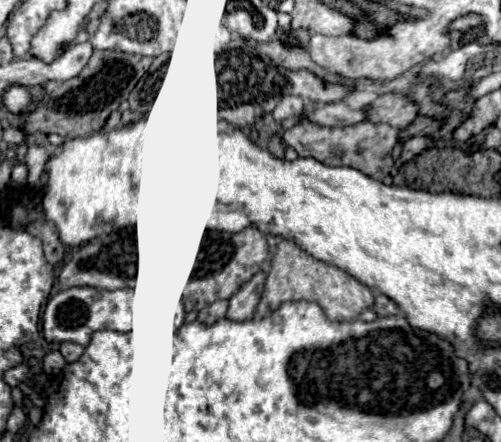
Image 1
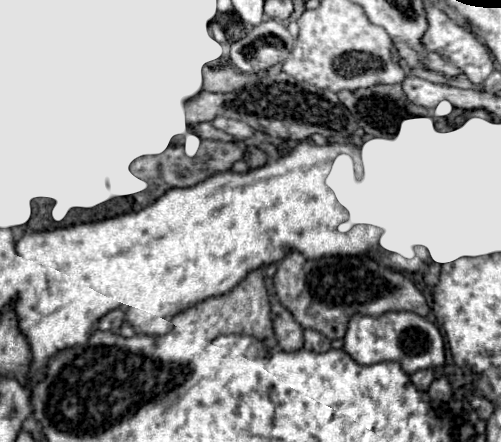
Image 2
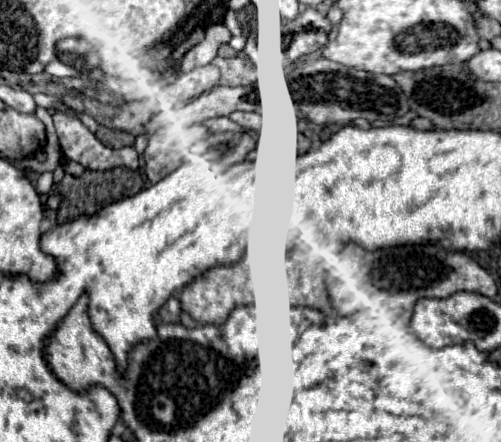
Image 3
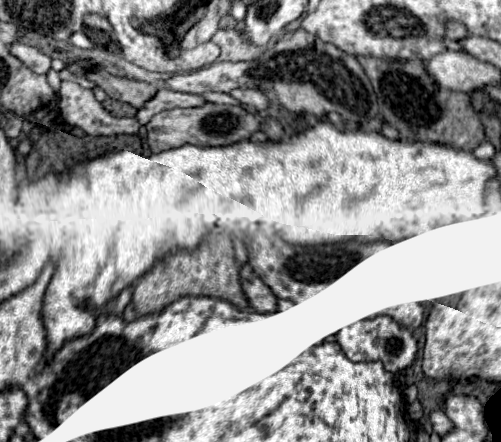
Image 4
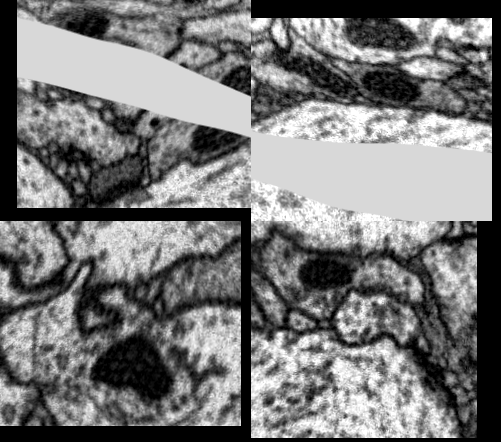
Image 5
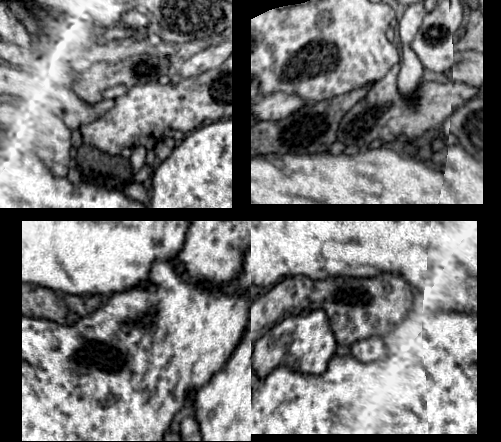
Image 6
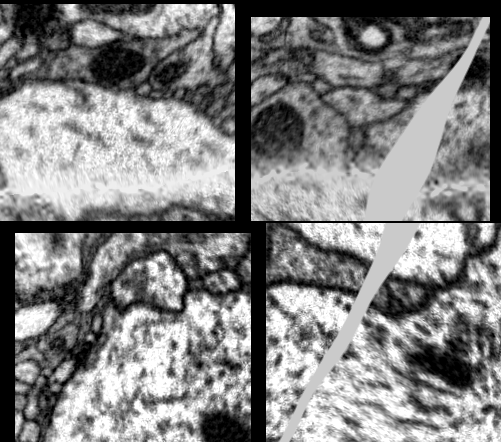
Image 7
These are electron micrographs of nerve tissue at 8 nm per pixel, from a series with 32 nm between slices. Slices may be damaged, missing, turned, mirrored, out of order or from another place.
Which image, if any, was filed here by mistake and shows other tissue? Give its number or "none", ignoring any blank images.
none

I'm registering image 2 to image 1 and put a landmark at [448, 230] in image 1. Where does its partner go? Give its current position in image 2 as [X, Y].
[81, 257]

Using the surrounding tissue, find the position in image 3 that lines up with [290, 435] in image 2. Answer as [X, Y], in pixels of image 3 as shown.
[395, 407]

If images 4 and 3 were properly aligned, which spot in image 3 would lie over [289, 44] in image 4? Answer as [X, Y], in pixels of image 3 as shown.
[309, 70]

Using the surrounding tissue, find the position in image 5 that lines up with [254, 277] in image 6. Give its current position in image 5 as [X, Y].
[418, 250]

